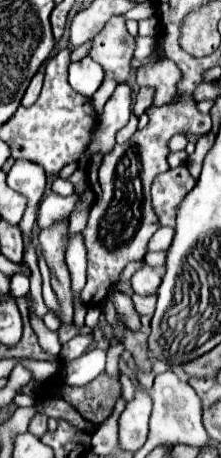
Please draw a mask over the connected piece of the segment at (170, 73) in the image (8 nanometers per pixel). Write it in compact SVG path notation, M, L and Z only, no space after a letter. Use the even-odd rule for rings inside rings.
M160 58L160 60L152 60L146 66L138 68L138 86L154 88L156 106L170 104L176 98L178 82L180 82L180 70L172 60Z

